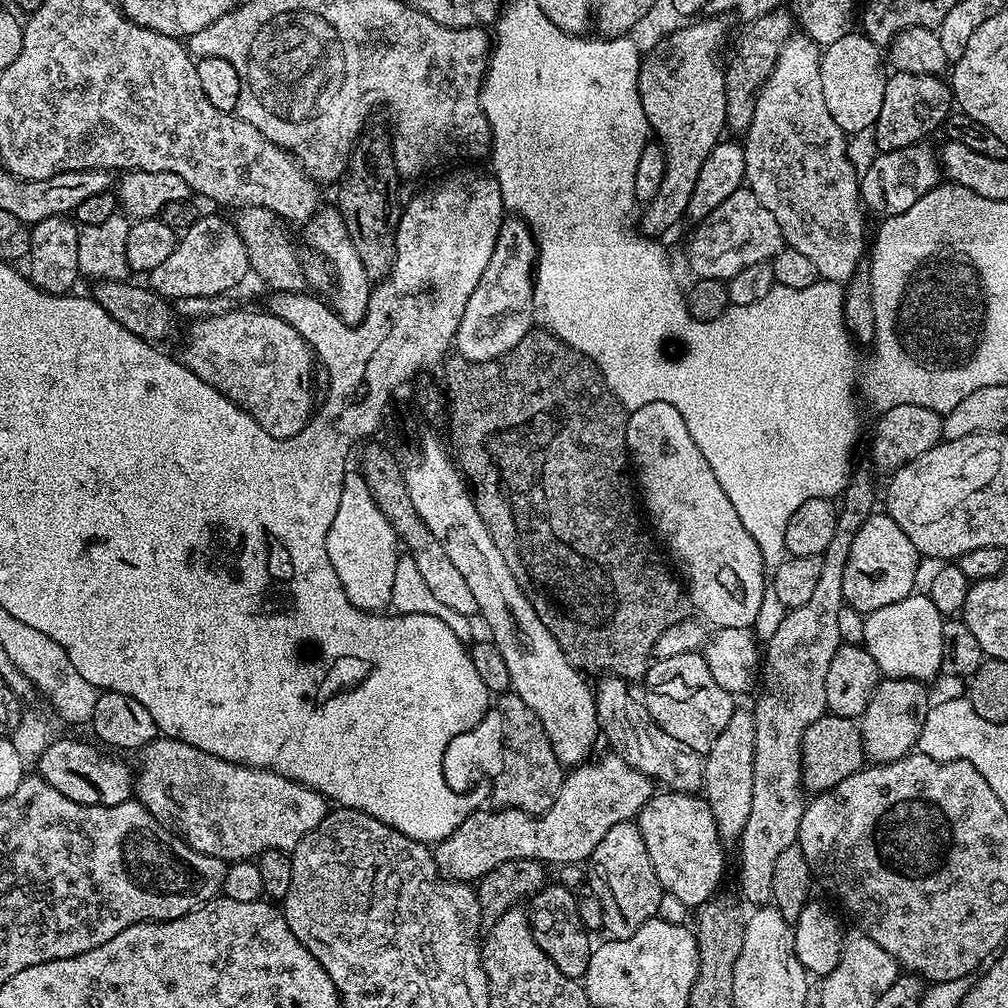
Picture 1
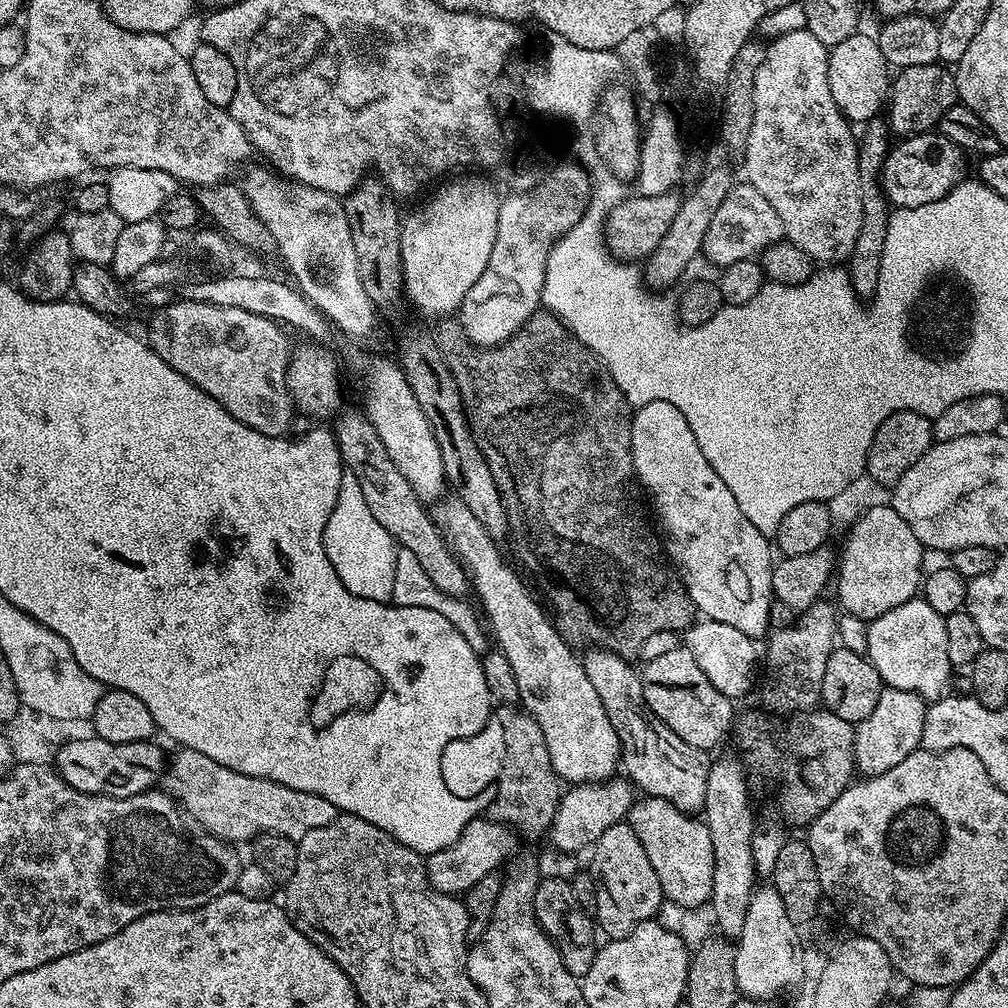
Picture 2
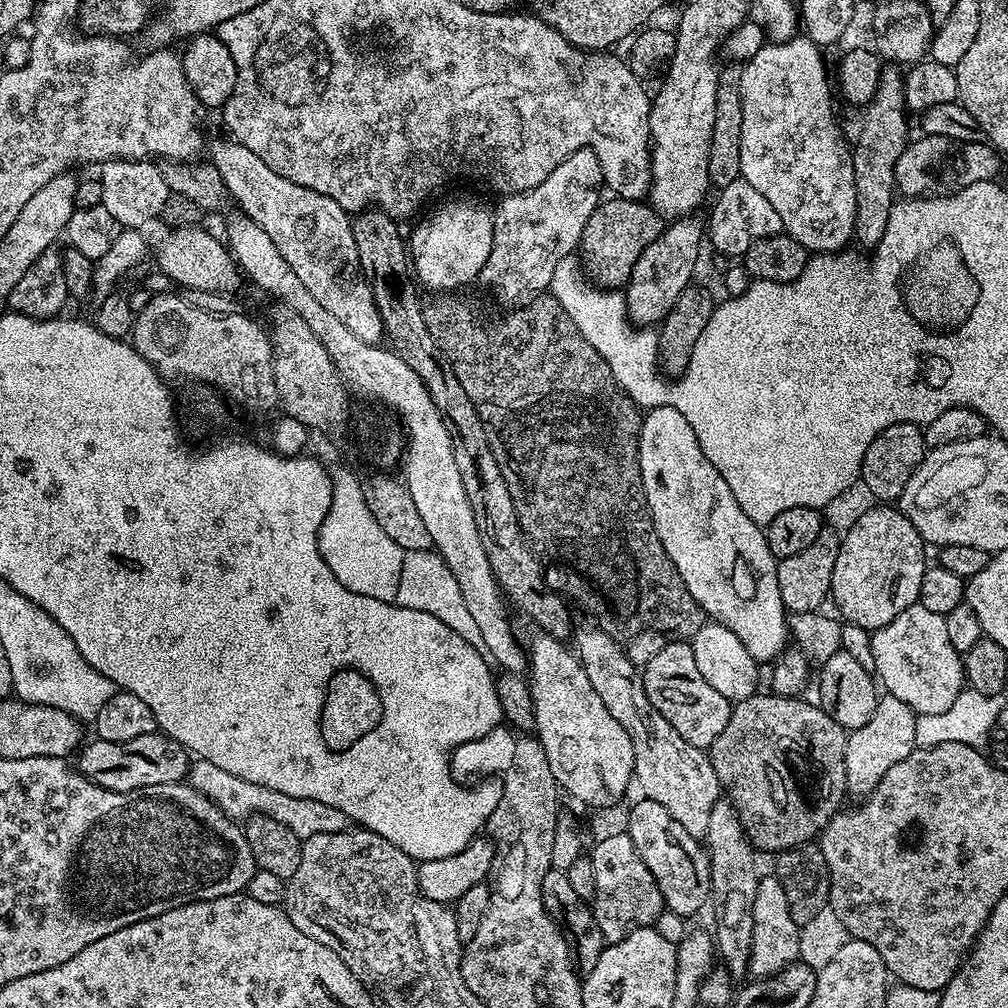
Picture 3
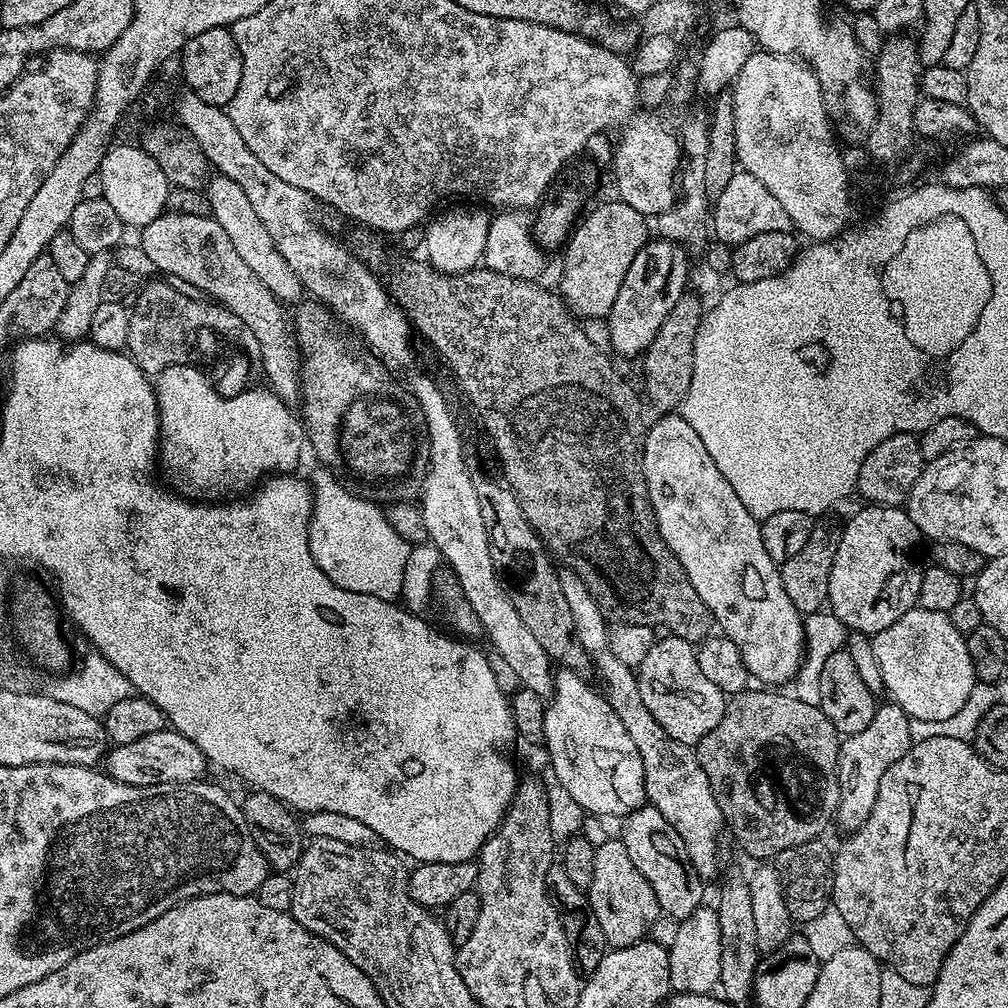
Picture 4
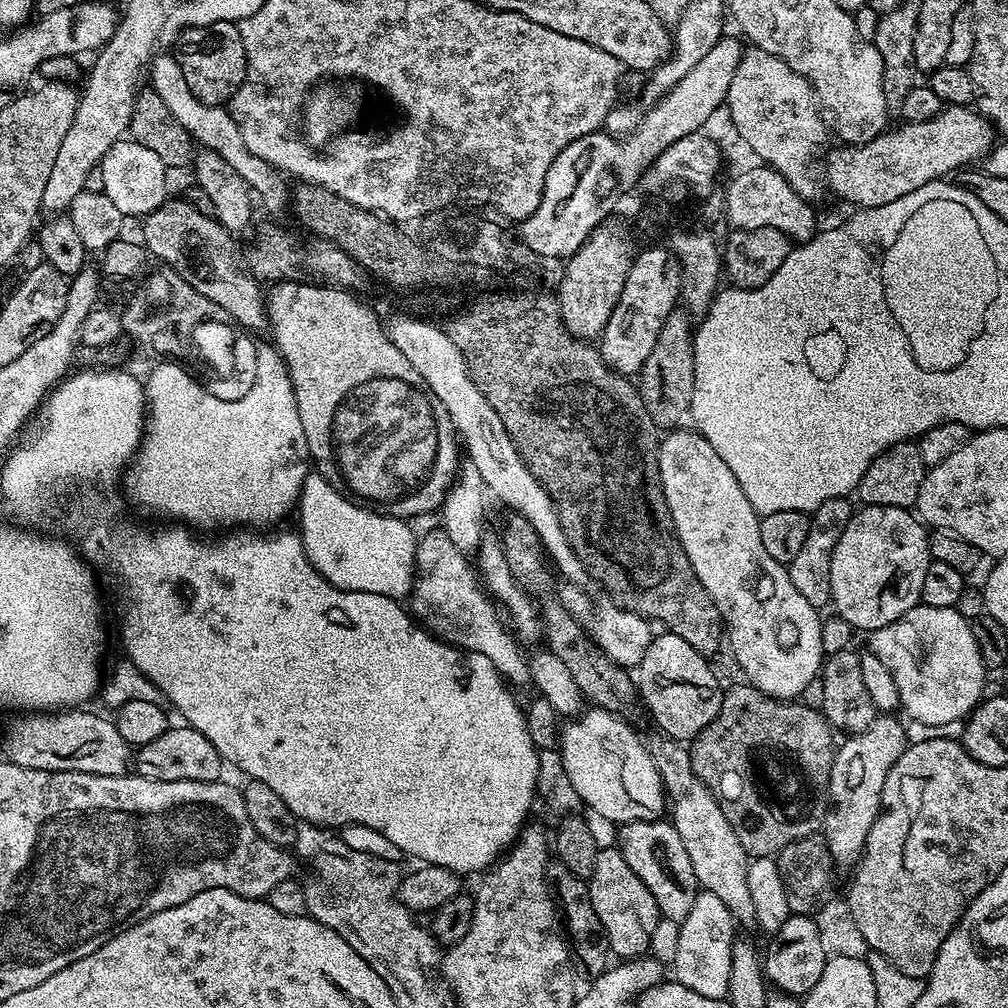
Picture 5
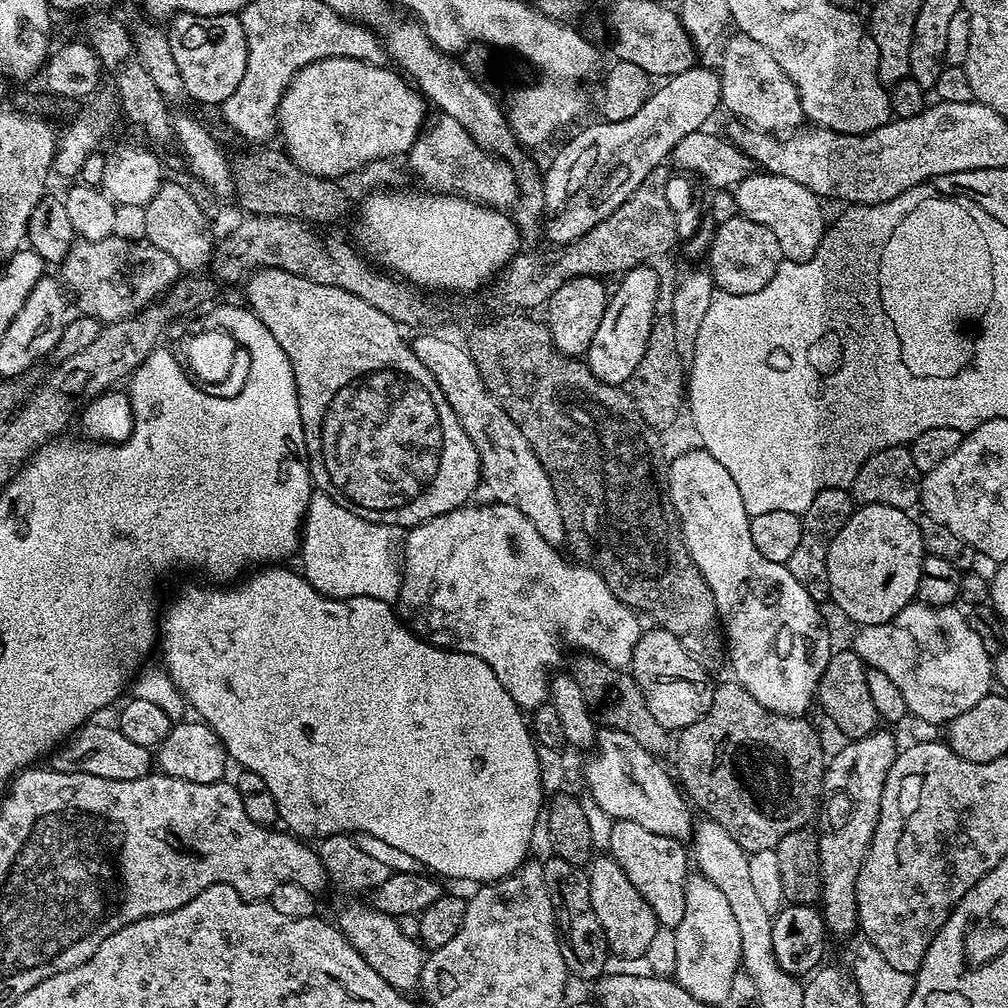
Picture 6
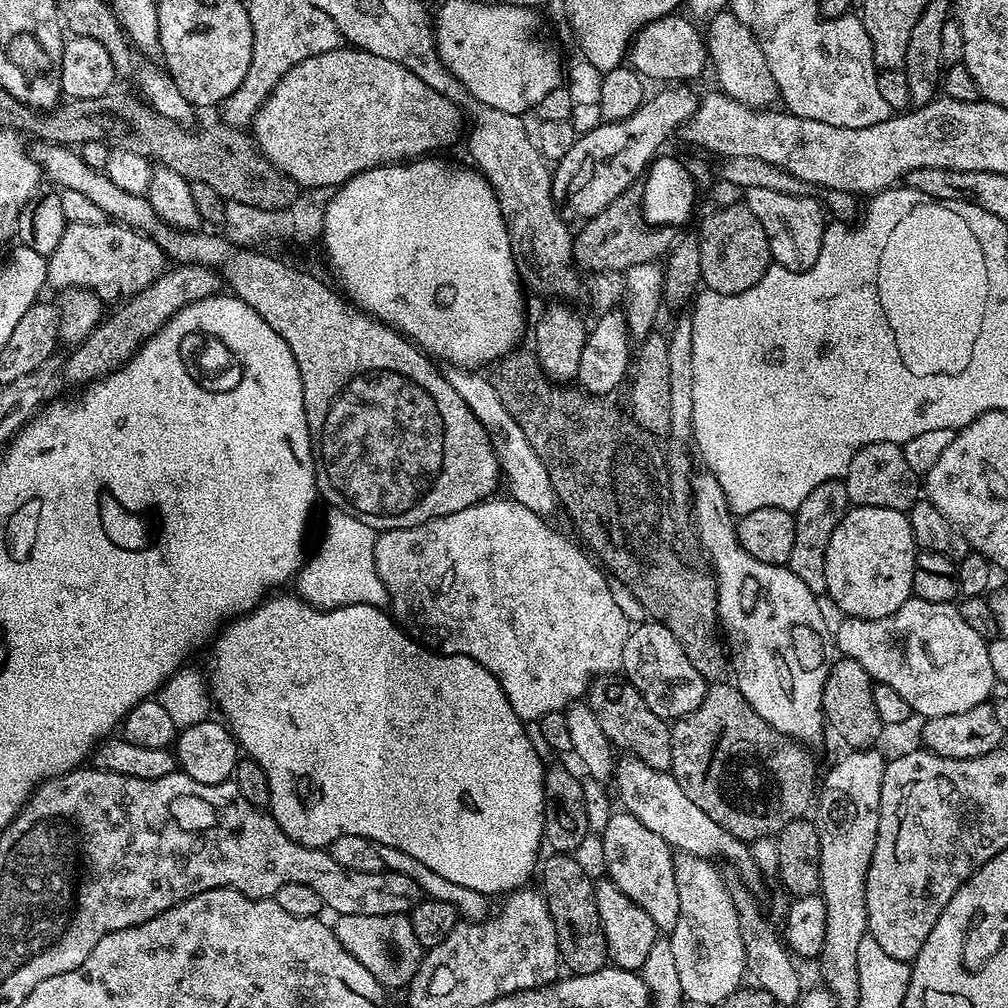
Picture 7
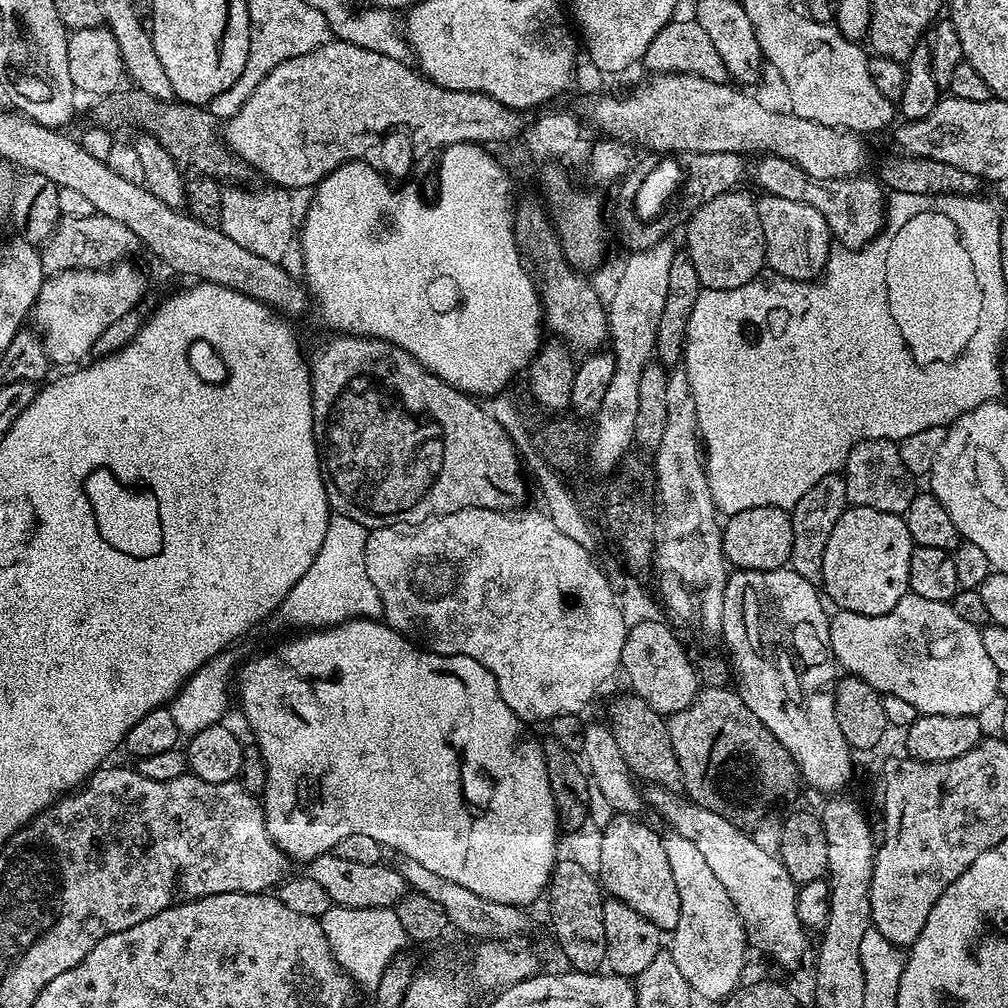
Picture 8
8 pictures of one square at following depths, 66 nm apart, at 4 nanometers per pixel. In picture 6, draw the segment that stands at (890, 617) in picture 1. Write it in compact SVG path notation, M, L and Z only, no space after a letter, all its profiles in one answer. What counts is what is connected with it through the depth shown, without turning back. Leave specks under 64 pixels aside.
M913 602L905 606L898 615L890 622L882 622L881 624L866 624L859 629L860 632L856 636L856 644L854 650L864 660L868 668L877 668L882 670L882 674L886 674L898 686L898 690L902 690L902 698L906 698L906 706L909 713L916 720L924 720L928 724L937 726L947 725L948 721L958 718L958 714L962 714L966 710L970 710L974 706L974 702L978 702L983 696L989 695L990 689L994 684L994 660L990 653L986 650L986 646L982 646L982 638L978 638L978 634L974 634L974 630L970 630L967 615L963 611L959 612L959 607L949 606L946 608L935 608L929 604L921 604Z

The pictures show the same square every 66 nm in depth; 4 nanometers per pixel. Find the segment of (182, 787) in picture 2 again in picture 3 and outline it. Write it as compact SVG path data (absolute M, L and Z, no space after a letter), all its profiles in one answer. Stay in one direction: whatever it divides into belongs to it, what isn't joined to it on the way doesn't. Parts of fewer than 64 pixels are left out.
M193 759L186 780L201 794L209 796L233 820L240 822L250 816L269 816L274 818L274 822L282 822L291 832L298 834L301 842L314 838L314 834L338 834L350 824L348 817L342 814L342 810L337 810L334 806L326 806L326 802L318 802L310 798L290 798L290 794L278 794L278 790L270 790L266 786L258 786L242 778L234 778L234 774L214 766L214 762Z

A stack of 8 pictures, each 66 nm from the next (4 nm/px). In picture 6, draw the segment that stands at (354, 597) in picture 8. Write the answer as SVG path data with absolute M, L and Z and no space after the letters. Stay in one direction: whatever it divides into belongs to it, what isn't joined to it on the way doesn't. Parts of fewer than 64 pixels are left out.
M319 490L313 493L305 512L301 554L304 578L324 596L338 600L362 596L391 604L399 599L403 576L399 531L359 518Z

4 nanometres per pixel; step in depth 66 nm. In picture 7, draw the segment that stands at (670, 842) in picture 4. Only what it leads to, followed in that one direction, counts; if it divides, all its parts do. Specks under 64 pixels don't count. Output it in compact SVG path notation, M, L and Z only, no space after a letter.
M616 810L616 813L605 822L600 848L604 851L604 864L608 867L607 879L612 880L614 886L618 886L622 894L626 894L626 898L638 902L638 906L642 906L642 910L646 910L650 918L654 918L654 926L657 930L664 934L671 933L678 923L679 916L678 885L675 882L676 856L673 848L665 840L658 838L654 830L646 830L646 826L638 822L638 818L623 810Z

